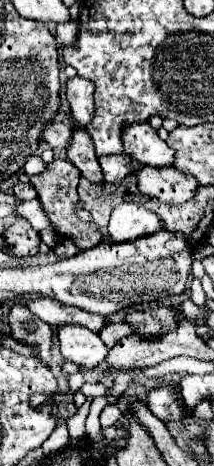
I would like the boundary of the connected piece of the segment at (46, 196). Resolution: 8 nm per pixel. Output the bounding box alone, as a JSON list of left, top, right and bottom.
[30,160,102,250]

